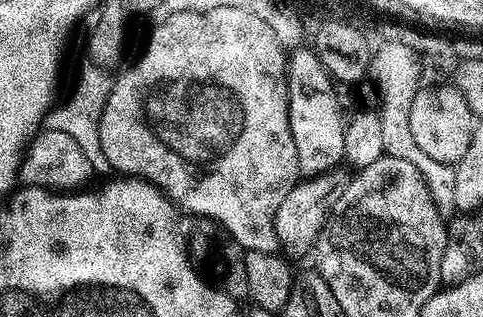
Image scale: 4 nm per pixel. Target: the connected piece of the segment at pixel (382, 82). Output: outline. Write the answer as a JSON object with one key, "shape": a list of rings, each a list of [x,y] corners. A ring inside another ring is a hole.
{"shape":[[[382,42],[371,51],[369,79],[374,79],[378,87],[380,102],[378,110],[382,120],[382,133],[384,137],[384,154],[394,158],[403,158],[416,166],[421,176],[428,182],[429,194],[436,204],[436,208],[444,218],[455,215],[456,176],[455,167],[450,164],[438,162],[427,156],[412,137],[410,131],[410,108],[412,101],[420,89],[418,79],[422,76],[422,64],[419,54],[403,43]]]}

